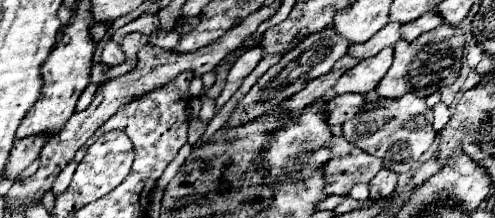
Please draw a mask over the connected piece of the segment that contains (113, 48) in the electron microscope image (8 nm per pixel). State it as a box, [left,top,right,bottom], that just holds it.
[102,42,126,66]

